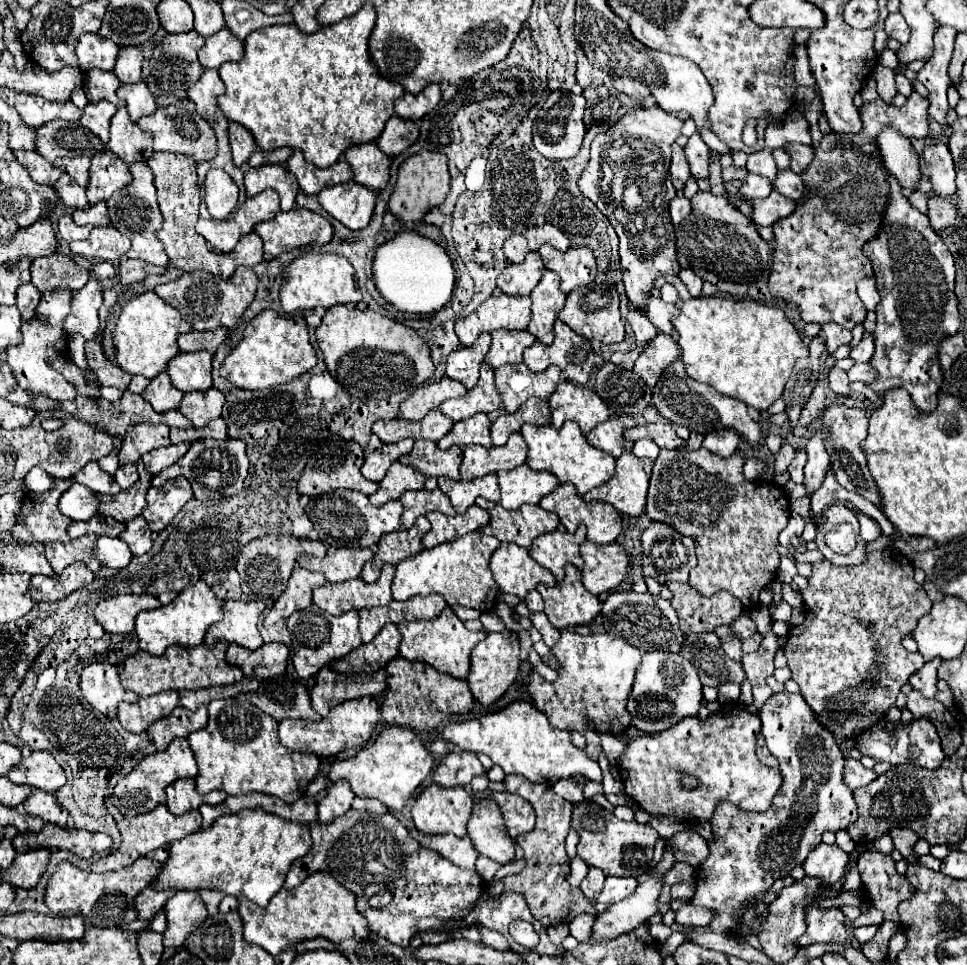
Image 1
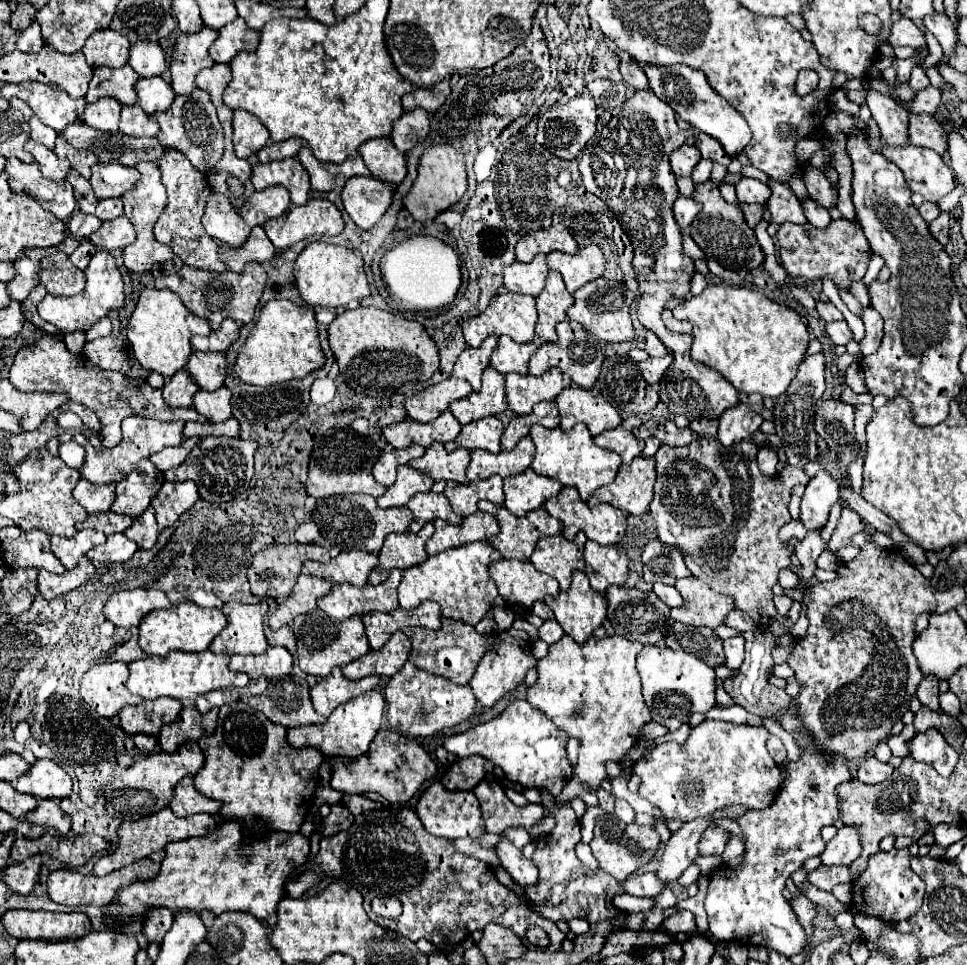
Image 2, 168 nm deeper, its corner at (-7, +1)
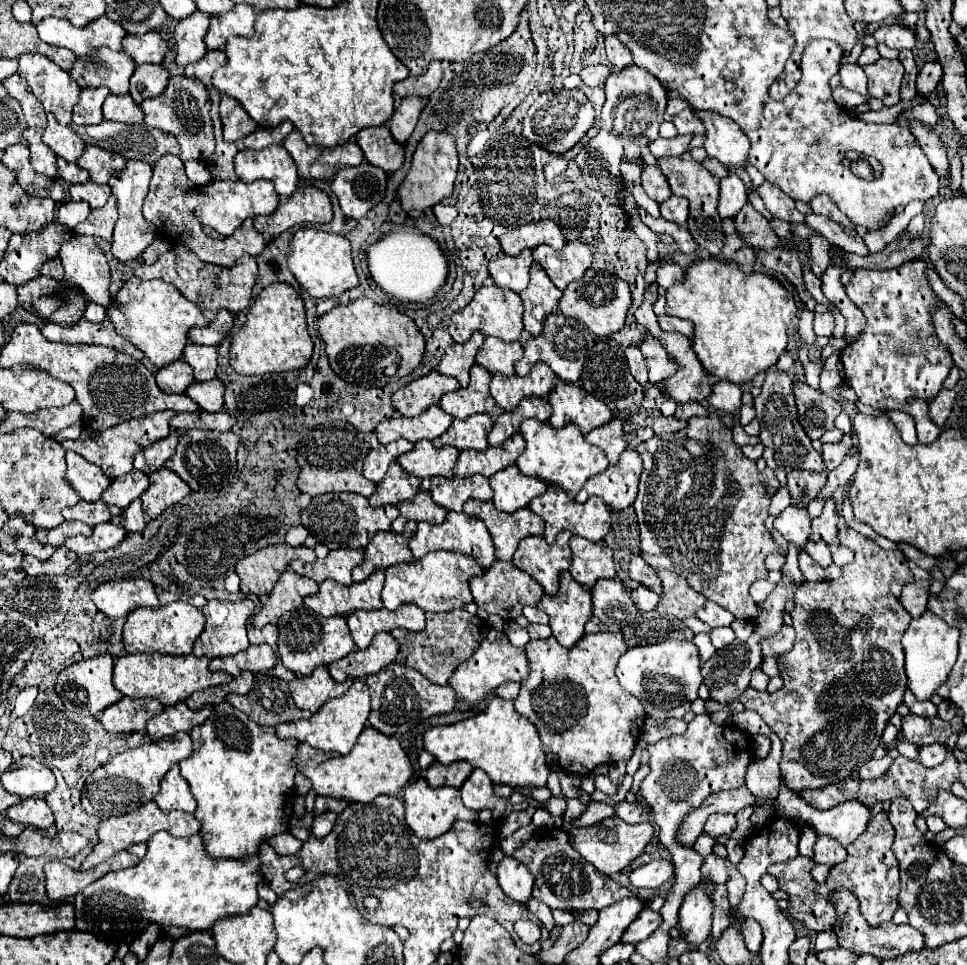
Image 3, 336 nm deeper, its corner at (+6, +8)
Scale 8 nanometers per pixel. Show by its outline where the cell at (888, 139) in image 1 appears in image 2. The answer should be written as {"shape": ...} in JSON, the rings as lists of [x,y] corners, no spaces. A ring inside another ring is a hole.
{"shape":[[[875,89],[867,91],[867,107],[881,129],[881,147],[907,145],[907,119],[909,113],[901,109],[889,95]]]}

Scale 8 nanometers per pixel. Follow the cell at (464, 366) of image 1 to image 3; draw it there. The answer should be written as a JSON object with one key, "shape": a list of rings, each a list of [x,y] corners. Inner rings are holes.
{"shape":[[[474,332],[474,336],[464,342],[464,344],[450,344],[442,356],[442,360],[438,362],[436,370],[440,374],[446,374],[446,376],[454,376],[460,386],[468,386],[468,372],[474,364],[474,356],[478,352],[478,348],[482,346],[484,342],[484,336],[480,332]]]}

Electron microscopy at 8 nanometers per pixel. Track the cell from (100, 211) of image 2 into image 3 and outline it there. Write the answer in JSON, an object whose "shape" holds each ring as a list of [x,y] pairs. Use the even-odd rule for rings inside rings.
{"shape":[[[86,182],[86,184],[74,184],[70,186],[70,198],[80,202],[88,202],[90,208],[102,208],[106,204],[106,200],[110,198],[112,190],[108,184],[94,184],[94,182]]]}

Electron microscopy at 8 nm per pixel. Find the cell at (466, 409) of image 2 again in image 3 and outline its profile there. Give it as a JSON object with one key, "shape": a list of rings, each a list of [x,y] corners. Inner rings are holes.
{"shape":[[[474,364],[470,370],[470,384],[466,388],[458,388],[452,394],[444,394],[440,400],[440,408],[454,418],[468,418],[478,412],[490,412],[496,402],[490,396],[490,372],[480,364]]]}

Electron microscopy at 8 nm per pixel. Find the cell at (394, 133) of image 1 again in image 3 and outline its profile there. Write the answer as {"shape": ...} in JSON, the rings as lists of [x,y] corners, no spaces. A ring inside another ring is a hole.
{"shape":[[[418,96],[402,98],[400,106],[394,110],[392,118],[388,120],[388,128],[398,144],[404,144],[412,136],[422,108],[424,106],[422,106],[422,100]]]}

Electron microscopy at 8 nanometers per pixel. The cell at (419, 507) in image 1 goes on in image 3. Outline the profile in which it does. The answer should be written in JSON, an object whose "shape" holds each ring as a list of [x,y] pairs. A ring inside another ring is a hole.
{"shape":[[[420,490],[412,500],[400,502],[398,508],[400,508],[400,520],[396,520],[394,526],[398,524],[404,526],[408,520],[414,520],[414,522],[426,520],[432,524],[440,524],[446,520],[446,514],[448,514],[448,510],[434,504],[430,492],[424,492],[424,490]]]}

